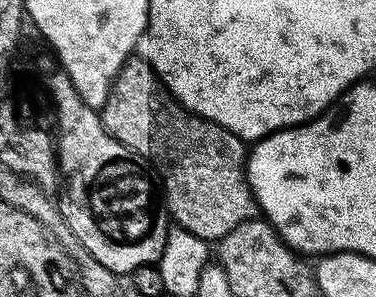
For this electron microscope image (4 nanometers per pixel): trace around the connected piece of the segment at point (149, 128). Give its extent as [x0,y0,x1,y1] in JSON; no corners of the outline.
[102,56,258,243]

